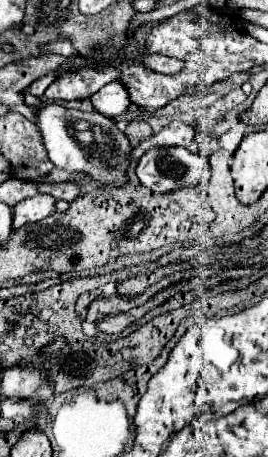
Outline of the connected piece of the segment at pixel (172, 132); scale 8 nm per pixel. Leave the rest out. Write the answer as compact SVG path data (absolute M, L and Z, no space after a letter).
M174 121L170 123L168 127L164 127L160 133L144 139L134 151L132 151L132 157L142 157L148 149L154 149L154 147L190 147L194 141L194 131L190 125L186 123L180 123L180 121Z

